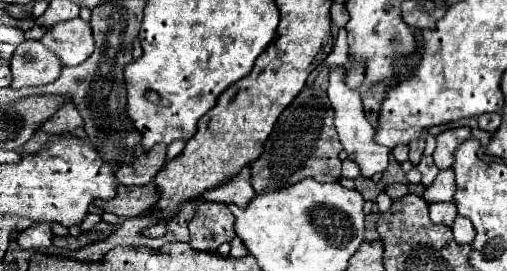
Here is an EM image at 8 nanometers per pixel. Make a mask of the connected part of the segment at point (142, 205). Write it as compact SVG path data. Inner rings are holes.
M153 182L145 186L123 186L117 184L117 194L111 200L93 200L97 208L103 212L113 212L121 218L141 216L143 212L151 210L159 198L159 192Z

